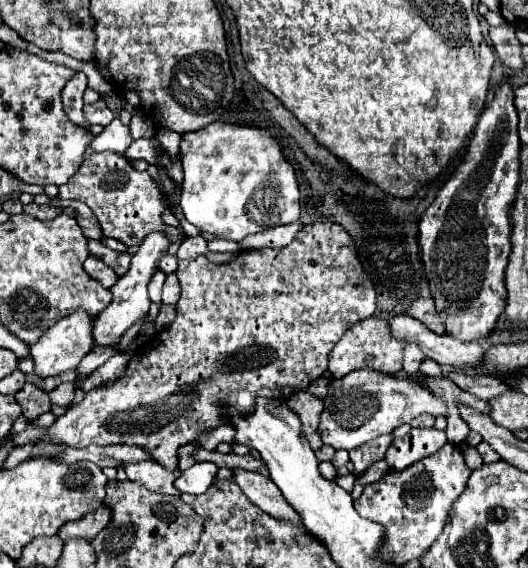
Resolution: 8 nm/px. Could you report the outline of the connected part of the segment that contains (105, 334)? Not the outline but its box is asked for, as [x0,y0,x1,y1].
[92,232,170,346]

